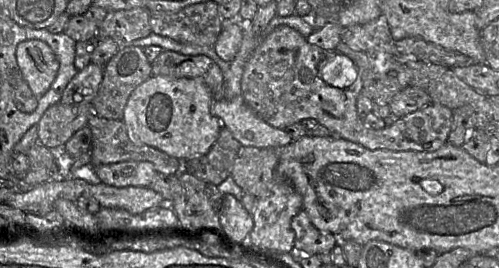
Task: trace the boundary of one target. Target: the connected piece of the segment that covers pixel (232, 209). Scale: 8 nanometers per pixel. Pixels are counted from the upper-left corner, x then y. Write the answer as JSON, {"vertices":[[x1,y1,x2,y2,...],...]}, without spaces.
{"vertices":[[231,194,223,196,219,220,219,228,235,241,245,241,254,226,253,216]]}

